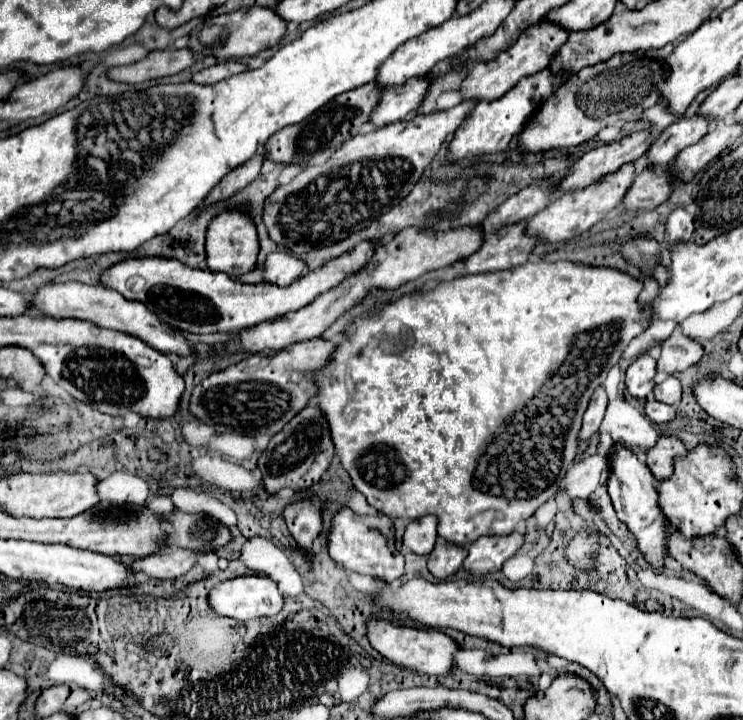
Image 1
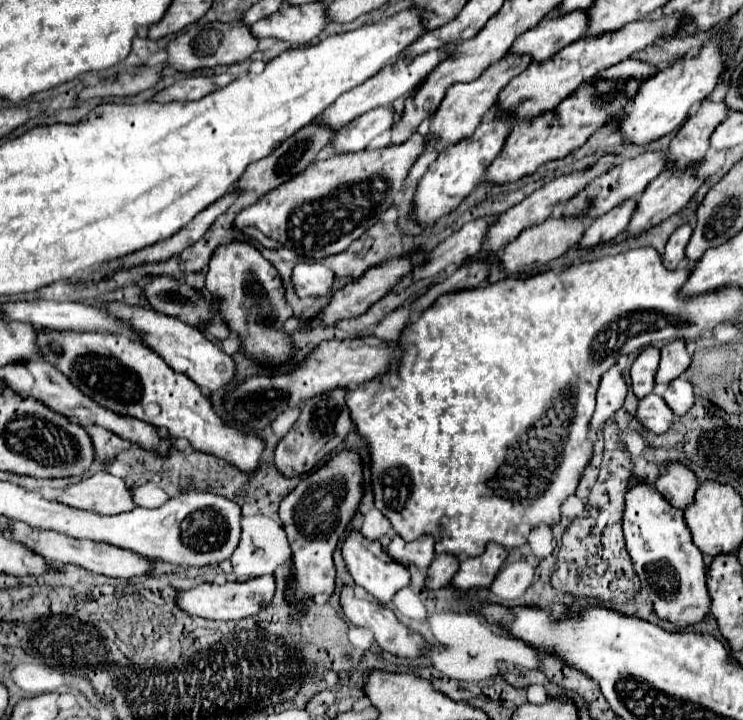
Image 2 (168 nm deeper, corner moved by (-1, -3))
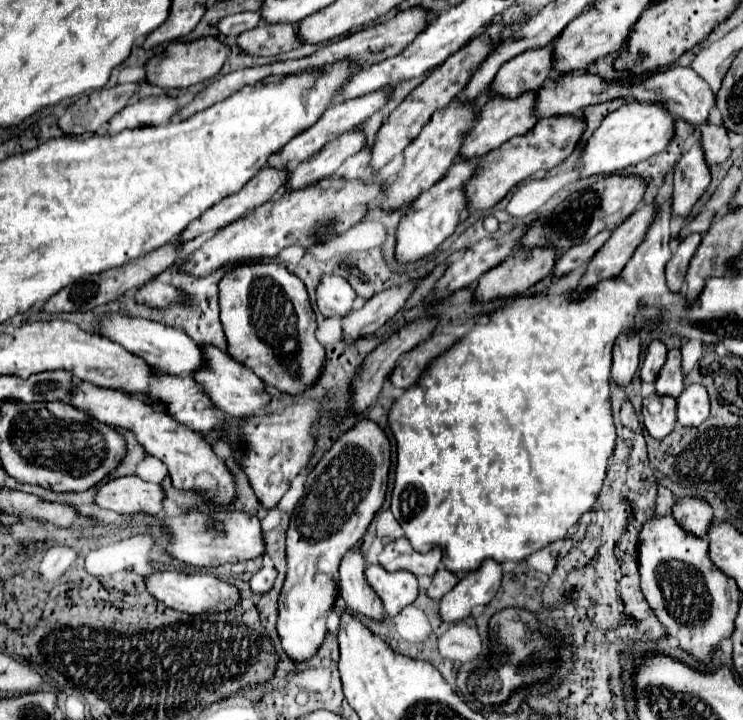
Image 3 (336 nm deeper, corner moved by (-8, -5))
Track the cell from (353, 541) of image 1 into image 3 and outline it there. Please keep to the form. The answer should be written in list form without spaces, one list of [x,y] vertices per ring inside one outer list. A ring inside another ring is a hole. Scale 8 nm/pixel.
[[[372,564],[366,568],[366,578],[380,596],[388,616],[396,616],[404,606],[414,604],[418,596],[418,582],[410,572],[386,572],[380,564]]]

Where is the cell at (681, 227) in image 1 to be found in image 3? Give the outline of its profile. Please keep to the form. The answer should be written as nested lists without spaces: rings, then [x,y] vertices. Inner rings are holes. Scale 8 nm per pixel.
[[[690,234],[688,238],[684,238],[678,246],[678,250],[672,254],[672,258],[666,264],[666,284],[672,292],[680,292],[682,284],[684,284],[684,276],[688,270],[688,264],[700,244],[702,236],[700,234]]]

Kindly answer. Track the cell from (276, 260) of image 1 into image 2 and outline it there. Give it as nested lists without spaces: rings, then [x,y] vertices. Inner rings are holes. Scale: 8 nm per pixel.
[[[299,262],[293,268],[293,288],[299,298],[323,296],[333,284],[333,272],[321,262]]]

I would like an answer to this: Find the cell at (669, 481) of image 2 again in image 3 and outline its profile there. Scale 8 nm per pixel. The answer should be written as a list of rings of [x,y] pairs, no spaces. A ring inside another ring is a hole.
[[[682,498],[674,506],[674,520],[678,520],[678,526],[686,528],[692,536],[704,538],[708,534],[708,528],[714,520],[710,504],[706,500],[694,500],[694,498]]]

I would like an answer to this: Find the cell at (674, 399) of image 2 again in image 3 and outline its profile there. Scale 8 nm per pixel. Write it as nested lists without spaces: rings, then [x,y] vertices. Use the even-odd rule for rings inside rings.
[[[690,384],[678,396],[678,422],[682,426],[698,426],[708,418],[710,400],[700,384]]]

